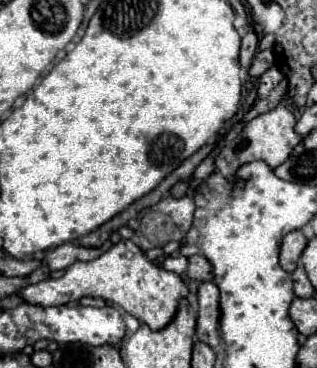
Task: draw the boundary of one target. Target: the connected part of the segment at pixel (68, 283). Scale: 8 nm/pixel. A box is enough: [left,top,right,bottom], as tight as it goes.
[18,240,188,330]

